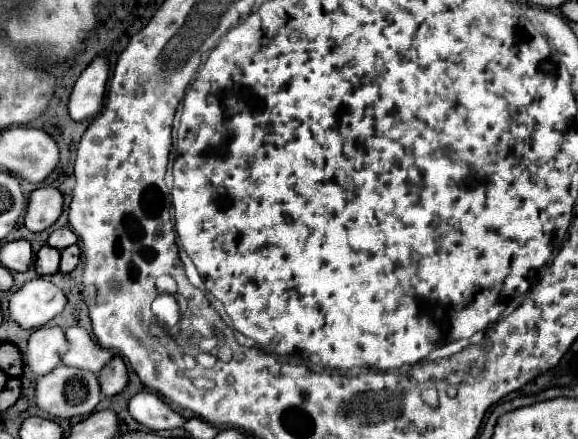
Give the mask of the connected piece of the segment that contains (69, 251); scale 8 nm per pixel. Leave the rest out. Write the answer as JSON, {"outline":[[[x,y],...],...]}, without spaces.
{"outline":[[[69,246],[69,248],[65,248],[65,250],[61,250],[61,272],[71,272],[71,270],[75,270],[75,266],[77,266],[77,262],[79,262],[79,256],[81,256],[81,250],[79,250],[79,246]]]}

